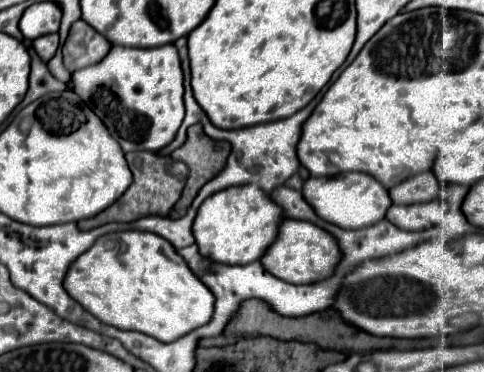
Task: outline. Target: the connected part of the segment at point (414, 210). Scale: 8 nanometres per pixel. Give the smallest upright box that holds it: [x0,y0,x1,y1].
[386,198,448,230]

